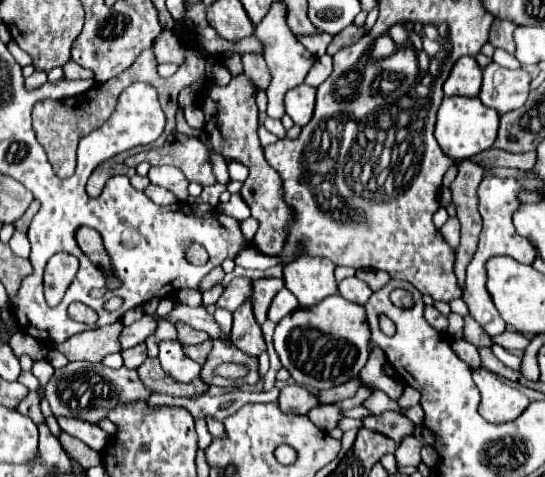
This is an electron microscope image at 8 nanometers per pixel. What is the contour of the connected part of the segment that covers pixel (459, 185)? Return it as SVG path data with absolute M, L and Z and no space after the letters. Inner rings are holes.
M458 160L458 176L452 182L450 190L452 190L452 200L456 204L458 210L458 220L462 224L462 238L460 238L460 246L456 250L456 264L454 264L454 272L458 276L458 286L460 290L464 290L464 272L466 266L470 264L476 246L478 246L478 234L482 228L482 220L478 214L478 184L484 178L484 168L474 164L472 160Z

